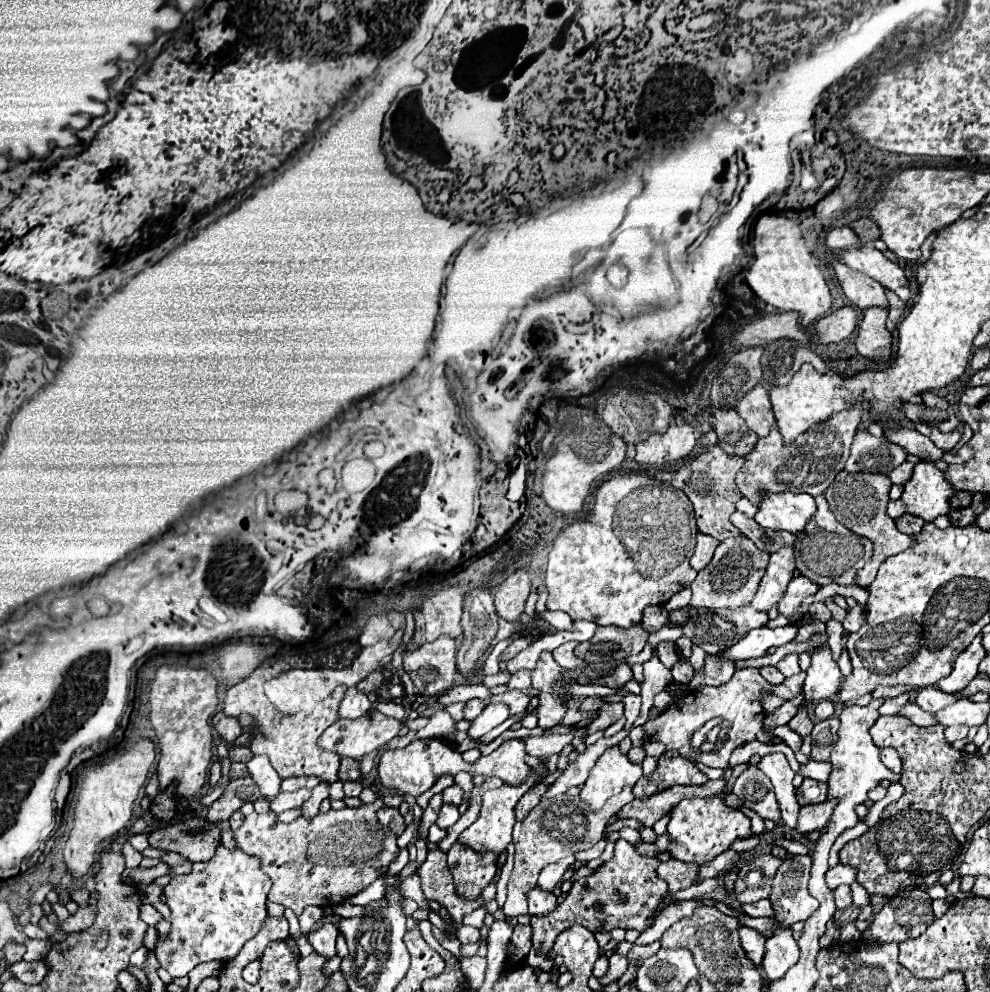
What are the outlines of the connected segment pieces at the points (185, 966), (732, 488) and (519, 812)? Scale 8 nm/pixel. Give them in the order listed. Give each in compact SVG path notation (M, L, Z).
M218 846L216 854L208 862L200 862L192 866L192 872L186 876L174 876L172 882L164 888L166 904L172 912L172 930L166 942L156 944L156 956L162 968L170 970L170 974L186 976L194 966L210 960L228 960L234 958L246 940L250 940L264 924L266 912L266 896L270 892L270 878L264 874L260 860L256 856L248 856L242 850L230 852L224 846Z
M720 446L708 448L700 456L694 456L688 464L684 464L678 472L674 472L672 486L680 488L692 502L694 512L696 512L696 522L698 530L702 534L710 534L716 540L726 540L726 538L738 538L742 532L730 522L730 514L736 510L736 502L742 498L742 492L736 486L736 474L744 466L744 458L740 456L730 456L726 454Z
M538 784L536 788L532 788L530 792L526 792L522 798L520 798L520 802L516 804L516 820L518 822L522 822L526 816L528 816L528 812L540 802L540 798L542 798L542 794L548 790L548 786L546 784Z

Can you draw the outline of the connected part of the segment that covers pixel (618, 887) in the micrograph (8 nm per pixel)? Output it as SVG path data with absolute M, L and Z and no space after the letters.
M626 840L616 842L614 858L596 868L590 876L584 876L572 884L564 902L556 906L554 912L546 916L532 916L530 926L534 928L532 950L526 956L526 964L538 970L550 970L552 962L546 960L552 944L560 932L580 924L592 932L610 932L614 928L644 932L652 926L654 918L660 914L660 904L670 896L666 882L656 874L660 866L658 856L644 856L634 844Z

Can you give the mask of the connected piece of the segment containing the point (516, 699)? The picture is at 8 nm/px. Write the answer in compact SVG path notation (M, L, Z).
M510 690L510 692L504 692L504 694L500 694L500 696L492 696L492 702L506 702L506 704L510 704L512 716L524 712L524 710L528 708L530 700L532 700L532 698L530 698L528 694L524 694L522 690Z

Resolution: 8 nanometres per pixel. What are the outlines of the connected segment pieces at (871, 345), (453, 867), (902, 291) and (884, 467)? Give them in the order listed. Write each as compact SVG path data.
M868 308L858 324L856 350L876 364L892 360L892 336L886 330L886 316L888 310L884 308Z
M454 844L448 850L448 868L454 876L456 892L464 900L476 900L482 890L492 882L496 874L496 856L486 856L486 860L478 860L470 848L462 844Z
M872 246L848 248L848 250L844 250L842 262L854 270L864 272L870 278L878 280L884 288L892 290L904 302L910 300L910 282L908 282L904 270L898 264L890 262L880 250L876 250Z
M858 430L850 450L850 458L846 460L844 468L850 472L890 474L904 460L906 452L902 448L874 438L868 430Z

